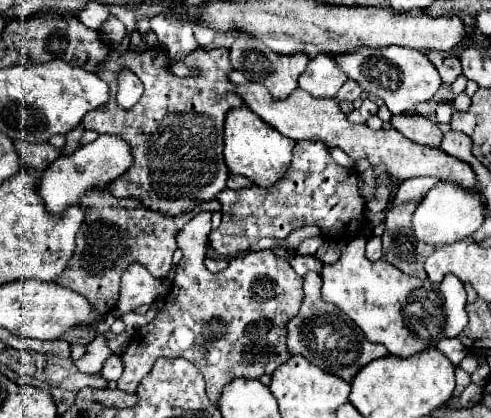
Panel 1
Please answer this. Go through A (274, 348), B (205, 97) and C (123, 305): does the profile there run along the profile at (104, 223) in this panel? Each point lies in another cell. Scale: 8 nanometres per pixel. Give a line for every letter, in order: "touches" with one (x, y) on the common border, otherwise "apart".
A: touches (186, 223)
B: touches (157, 210)
C: touches (124, 272)

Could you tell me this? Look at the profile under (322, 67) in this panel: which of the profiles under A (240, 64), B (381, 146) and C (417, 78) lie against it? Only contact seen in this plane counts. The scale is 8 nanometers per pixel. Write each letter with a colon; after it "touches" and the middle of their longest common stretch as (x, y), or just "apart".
A: touches (302, 72)
B: touches (313, 94)
C: touches (340, 67)

